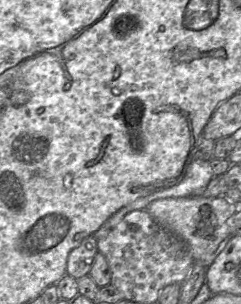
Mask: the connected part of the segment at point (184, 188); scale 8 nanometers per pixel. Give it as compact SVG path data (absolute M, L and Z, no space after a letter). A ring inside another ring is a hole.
M194 159L190 163L184 177L177 184L139 198L120 208L92 236L96 240L103 238L126 214L135 210L145 209L155 200L203 195L206 186L213 177L214 174L210 161Z

